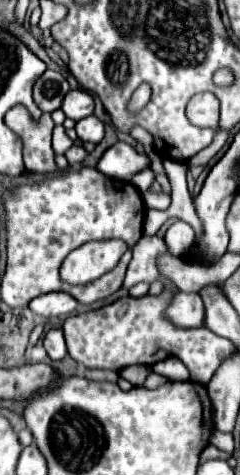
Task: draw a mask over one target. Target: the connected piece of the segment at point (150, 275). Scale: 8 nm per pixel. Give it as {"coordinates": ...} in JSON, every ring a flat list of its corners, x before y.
{"coordinates":[[143,234,141,240,131,250,133,250,133,258,129,262,123,288,129,290,131,286,135,286,139,282,153,284,155,280,161,280,161,284,171,294,177,294,179,292,179,288,173,284,173,280,169,280,167,276,163,276,161,270,159,270,159,258,163,254,171,254,169,248,167,248,167,244,165,244,165,238]]}

